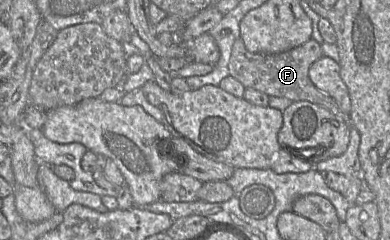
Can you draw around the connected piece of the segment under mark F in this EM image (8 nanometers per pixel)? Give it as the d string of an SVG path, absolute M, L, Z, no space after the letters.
M241 38L235 40L229 61L229 74L245 88L256 89L268 96L283 97L293 102L308 101L324 107L334 115L342 118L351 126L350 115L344 113L335 100L318 90L309 78L310 66L323 56L321 45L313 39L287 52L272 55L249 52Z

